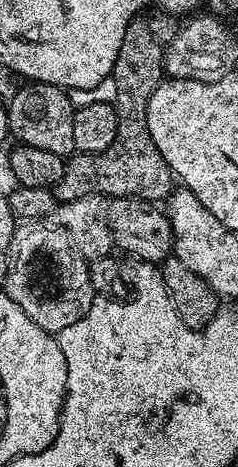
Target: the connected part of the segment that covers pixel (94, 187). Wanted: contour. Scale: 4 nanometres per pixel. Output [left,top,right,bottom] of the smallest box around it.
[51,17,175,204]

